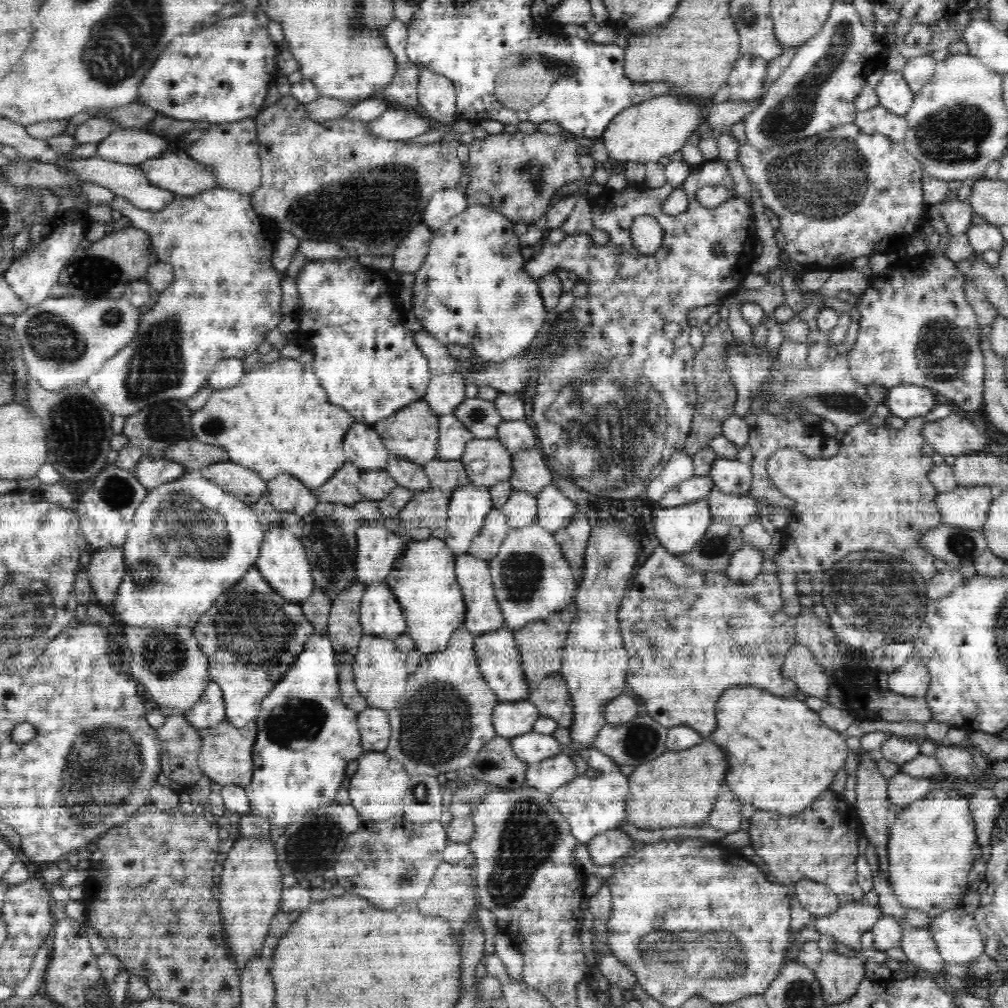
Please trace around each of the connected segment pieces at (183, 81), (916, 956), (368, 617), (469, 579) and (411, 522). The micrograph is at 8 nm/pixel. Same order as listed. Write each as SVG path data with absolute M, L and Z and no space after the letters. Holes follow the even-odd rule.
M256 7L251 13L243 11L237 16L226 18L224 22L216 22L211 28L203 28L198 34L200 40L190 40L190 36L196 36L192 33L176 36L168 44L168 50L160 54L160 58L151 65L146 76L139 82L135 101L143 102L156 113L176 120L223 123L244 120L246 117L254 119L264 109L262 104L271 84L279 75L279 45L268 34L270 21L265 12Z
M908 928L899 943L906 958L920 969L944 973L945 960L939 953L932 933L926 928Z
M386 582L366 585L359 602L359 620L363 634L373 637L395 640L407 629L401 604Z
M470 554L457 555L455 558L455 577L462 589L467 608L464 626L471 633L479 636L481 633L497 631L504 626L504 612L497 603L496 593L493 589L493 579L489 571L487 560Z
M434 459L423 465L430 488L417 491L413 500L402 508L396 518L402 528L425 527L422 522L447 518L447 510L454 490L471 484L461 460ZM420 520L420 524L418 524Z

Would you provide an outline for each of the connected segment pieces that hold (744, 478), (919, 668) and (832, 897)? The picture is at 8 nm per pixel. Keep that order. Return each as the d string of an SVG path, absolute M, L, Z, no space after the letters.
M716 457L709 475L715 486L728 494L748 493L752 482L751 465L737 458Z
M916 650L906 664L891 671L888 676L889 689L907 697L924 697L929 690L930 681L930 673Z
M802 880L801 883L792 885L791 888L797 893L801 907L810 915L816 917L830 916L842 906L838 897L830 891L826 884Z

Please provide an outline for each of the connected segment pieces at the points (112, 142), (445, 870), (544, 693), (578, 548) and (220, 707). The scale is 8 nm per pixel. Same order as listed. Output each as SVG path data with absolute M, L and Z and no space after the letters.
M118 128L97 143L95 154L104 160L139 166L151 158L164 156L168 146L169 137L141 129Z
M443 862L438 866L434 879L418 904L418 908L422 908L422 912L426 912L426 916L440 916L446 921L451 922L454 930L462 931L471 920L472 916L476 916L477 905L477 887L475 886L475 873L472 867L468 867L462 863L449 864Z
M559 672L542 680L529 694L528 700L537 705L542 715L554 719L560 728L570 728L574 716L573 704L567 682Z
M586 518L574 519L568 527L554 531L558 544L565 559L569 561L570 568L574 573L576 584L580 584L585 571L585 550L589 542L589 536L593 532L593 523Z
M210 681L204 694L185 712L186 720L200 728L211 728L225 720L225 702L219 684Z

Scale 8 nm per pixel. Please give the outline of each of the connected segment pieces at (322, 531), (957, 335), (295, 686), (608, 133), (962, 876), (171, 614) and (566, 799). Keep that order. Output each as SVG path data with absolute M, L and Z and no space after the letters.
M363 499L351 506L335 503L319 503L317 508L304 520L302 544L310 561L311 578L315 590L322 590L326 598L333 602L342 590L359 582L356 577L357 528L366 520L380 518L378 502Z
M924 252L920 256L904 258L894 265L889 265L882 273L874 275L868 282L866 290L859 296L856 304L857 310L860 311L861 319L859 320L860 328L857 335L855 345L848 352L848 362L850 364L850 373L862 385L882 386L886 388L898 387L900 385L912 384L918 387L929 388L934 394L940 394L958 405L963 411L977 411L983 407L983 396L985 392L985 359L981 352L981 328L977 323L977 313L974 312L971 305L965 296L966 284L968 284L968 276L962 276L956 270L956 264L952 264L949 258L930 258L930 252Z
M314 629L304 643L303 652L296 656L274 688L262 699L260 712L254 720L257 724L257 739L253 746L254 772L245 789L252 812L266 818L274 828L286 829L309 811L336 802L334 798L342 786L347 763L359 759L364 753L357 712L349 710L340 696L337 656L330 637Z
M663 93L662 96L656 96L652 100L644 100L636 106L625 108L613 118L613 122L601 134L600 140L604 142L608 156L613 160L621 163L628 160L642 163L656 162L662 156L680 150L700 122L702 122L700 106Z
M942 789L928 797L903 807L890 823L888 840L888 880L896 900L904 909L916 909L931 918L942 912L961 907L963 897L970 891L968 876L974 862L980 858L982 847L976 841L975 822L968 799Z
M188 470L174 480L149 489L122 545L126 571L111 613L118 613L124 625L140 628L170 628L175 625L193 628L196 620L212 608L214 600L226 588L240 582L248 570L255 568L265 531L250 505L198 472Z
M595 747L580 748L580 750L576 750L576 754L580 754L588 766L598 769L600 772L599 776L594 778L587 777L585 774L576 776L569 783L557 788L554 792L549 793L549 795L552 796L550 801L564 813L566 820L569 821L573 835L577 837L577 840L581 843L587 844L588 841L591 841L597 834L616 829L618 824L624 824L624 800L626 800L627 797L628 784L627 776L620 771L620 765Z

